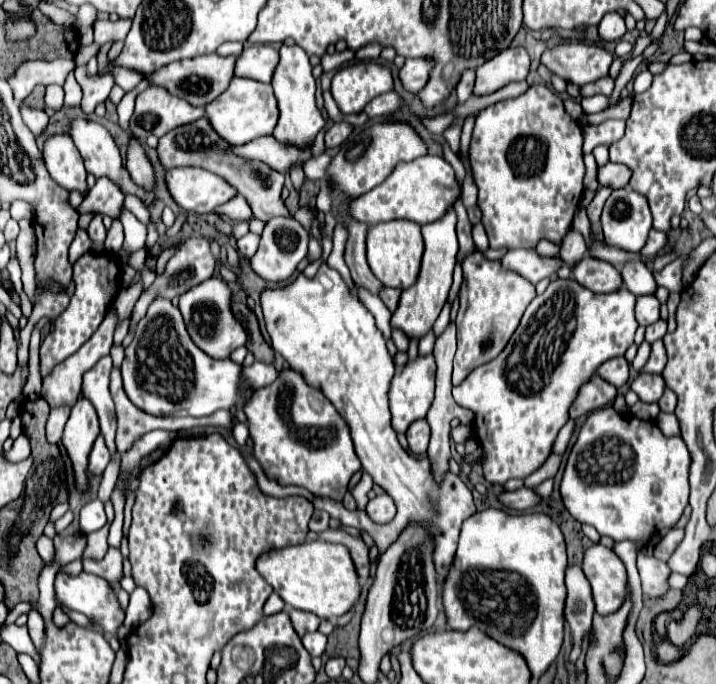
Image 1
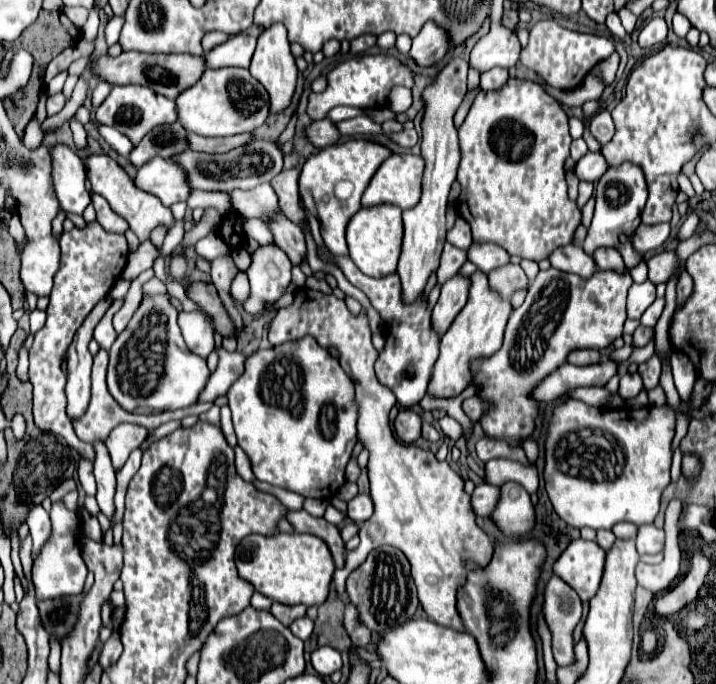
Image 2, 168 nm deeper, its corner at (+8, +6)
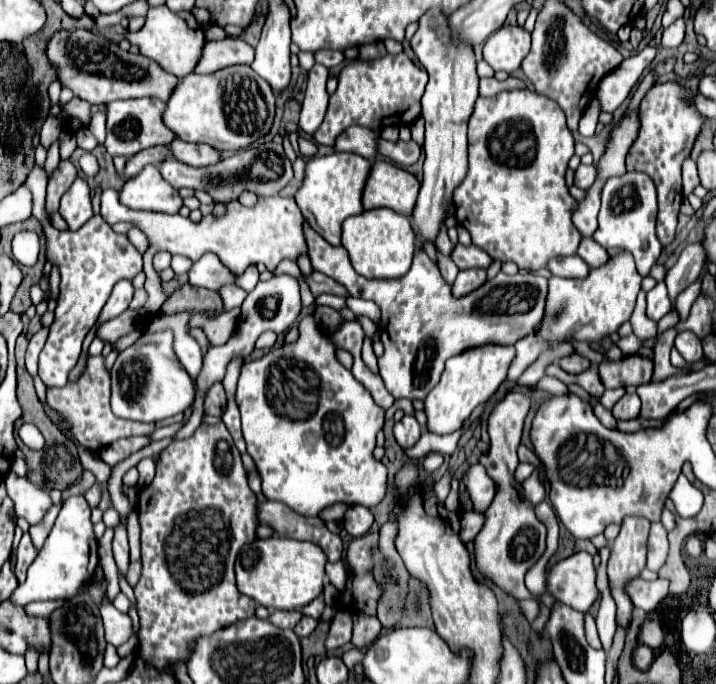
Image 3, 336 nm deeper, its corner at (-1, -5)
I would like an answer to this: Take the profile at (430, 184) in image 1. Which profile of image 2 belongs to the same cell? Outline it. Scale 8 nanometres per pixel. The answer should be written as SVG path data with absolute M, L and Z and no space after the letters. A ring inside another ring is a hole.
M391 154L375 172L361 196L361 206L395 204L401 210L413 208L421 196L423 160L415 154Z

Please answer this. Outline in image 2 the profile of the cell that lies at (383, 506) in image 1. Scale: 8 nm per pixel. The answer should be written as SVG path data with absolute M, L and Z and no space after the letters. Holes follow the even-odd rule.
M357 494L353 500L349 500L349 506L347 506L347 516L349 516L349 520L361 524L361 522L365 522L371 514L373 514L373 502L371 502L369 496Z

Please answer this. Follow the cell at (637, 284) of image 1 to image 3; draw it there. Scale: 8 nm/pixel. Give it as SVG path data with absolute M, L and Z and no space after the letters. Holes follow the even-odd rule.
M584 237L580 247L578 247L578 255L590 265L590 267L602 267L602 263L606 263L606 259L610 257L608 251L604 247L600 247L592 237Z

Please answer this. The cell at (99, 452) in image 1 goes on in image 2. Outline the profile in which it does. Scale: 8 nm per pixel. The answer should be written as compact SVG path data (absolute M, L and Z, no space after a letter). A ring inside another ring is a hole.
M81 458L79 462L79 482L83 486L83 490L89 494L89 496L95 496L97 494L97 484L95 484L95 476L93 476L93 464L85 458Z

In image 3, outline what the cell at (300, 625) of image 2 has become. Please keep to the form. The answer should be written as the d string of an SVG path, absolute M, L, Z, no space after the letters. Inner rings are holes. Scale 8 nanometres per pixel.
M304 617L304 619L294 627L294 633L296 633L298 637L310 637L312 631L316 629L316 625L318 625L316 619L312 619L312 617Z

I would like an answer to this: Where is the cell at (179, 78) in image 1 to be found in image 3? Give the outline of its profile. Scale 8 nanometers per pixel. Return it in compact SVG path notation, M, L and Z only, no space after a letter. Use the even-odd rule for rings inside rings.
M58 31L48 43L48 59L58 67L58 79L64 87L72 89L76 97L92 105L108 105L116 99L134 99L134 97L158 97L166 103L170 91L178 85L178 77L170 75L158 63L144 55L134 55L122 51L118 45L110 43L106 37L88 33L88 31Z

